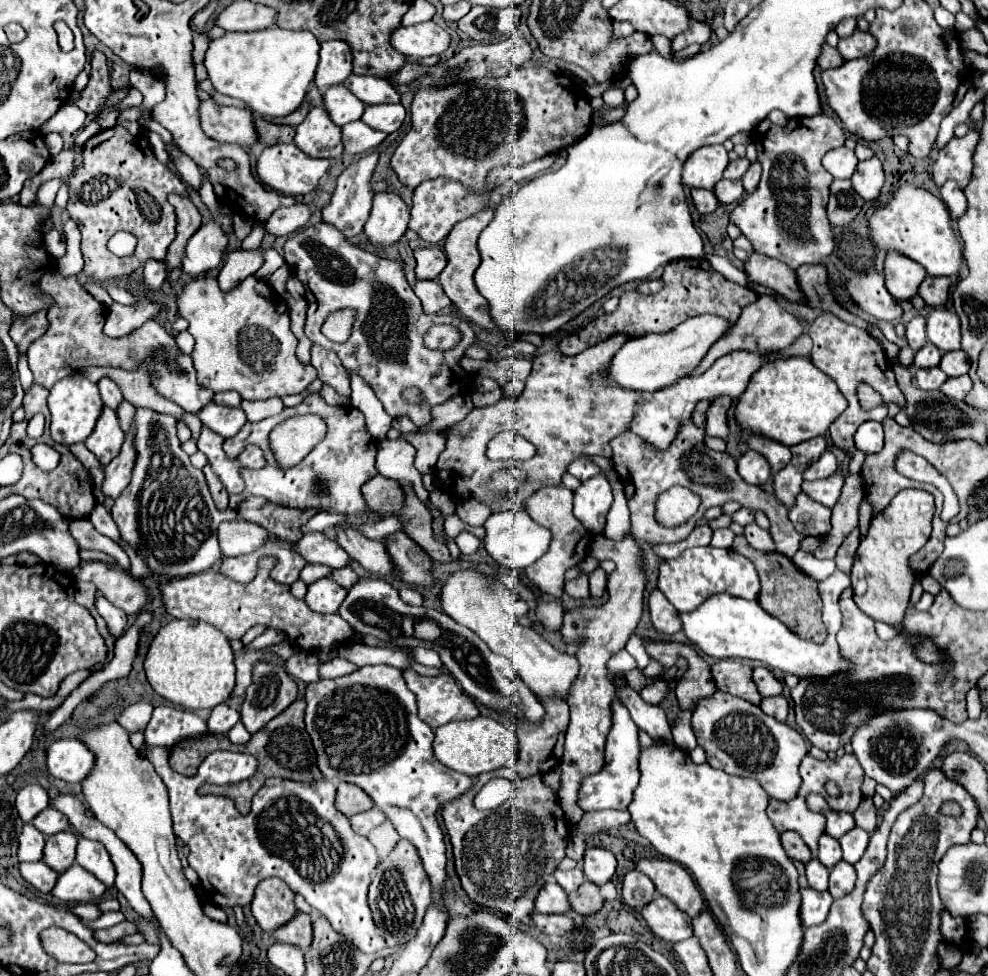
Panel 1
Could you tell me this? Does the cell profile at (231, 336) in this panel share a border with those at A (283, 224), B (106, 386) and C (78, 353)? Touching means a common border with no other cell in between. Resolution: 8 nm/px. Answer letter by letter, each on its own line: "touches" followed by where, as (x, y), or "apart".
A: apart
B: apart
C: touches (197, 379)

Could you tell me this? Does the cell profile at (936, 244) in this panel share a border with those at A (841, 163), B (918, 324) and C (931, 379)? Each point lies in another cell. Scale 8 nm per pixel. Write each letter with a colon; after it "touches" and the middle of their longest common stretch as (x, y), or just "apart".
A: apart
B: apart
C: apart

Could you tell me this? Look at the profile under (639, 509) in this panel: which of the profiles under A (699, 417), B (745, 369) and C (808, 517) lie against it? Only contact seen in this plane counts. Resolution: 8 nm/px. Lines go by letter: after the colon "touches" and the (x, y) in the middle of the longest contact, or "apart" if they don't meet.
A: touches (695, 425)
B: touches (654, 446)
C: touches (793, 524)

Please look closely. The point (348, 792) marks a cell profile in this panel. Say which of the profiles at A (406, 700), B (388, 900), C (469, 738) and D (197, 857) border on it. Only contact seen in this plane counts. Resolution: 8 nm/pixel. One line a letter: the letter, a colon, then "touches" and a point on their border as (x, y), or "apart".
A: touches (360, 787)
B: apart
C: apart
D: touches (336, 806)

